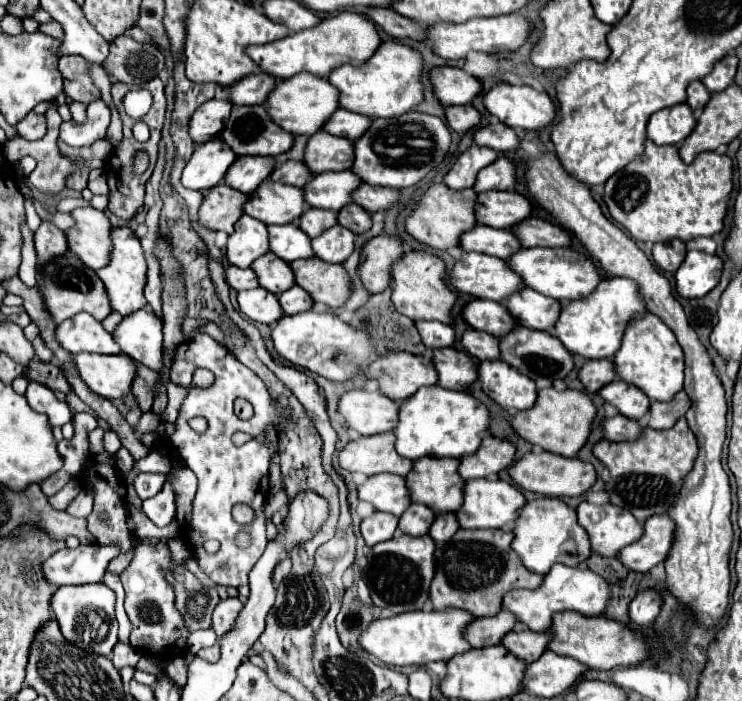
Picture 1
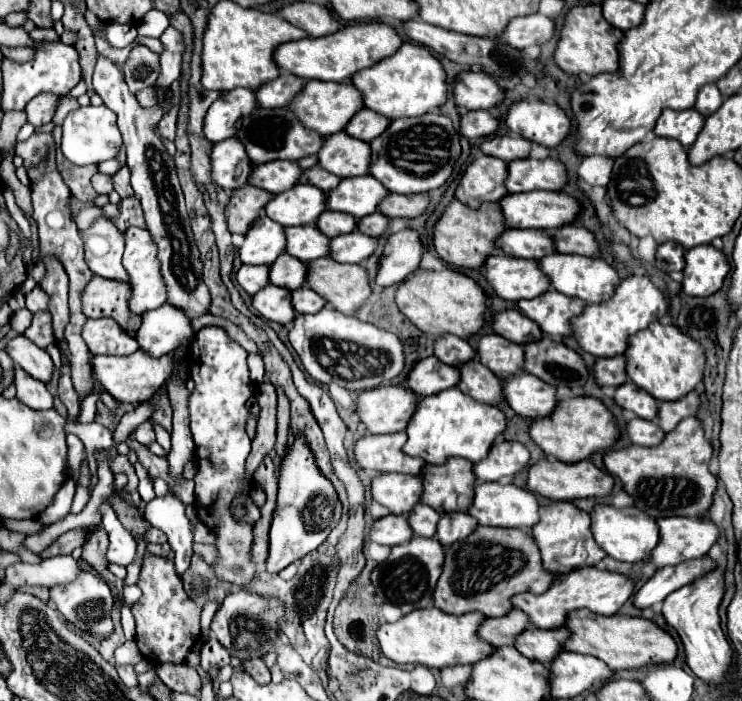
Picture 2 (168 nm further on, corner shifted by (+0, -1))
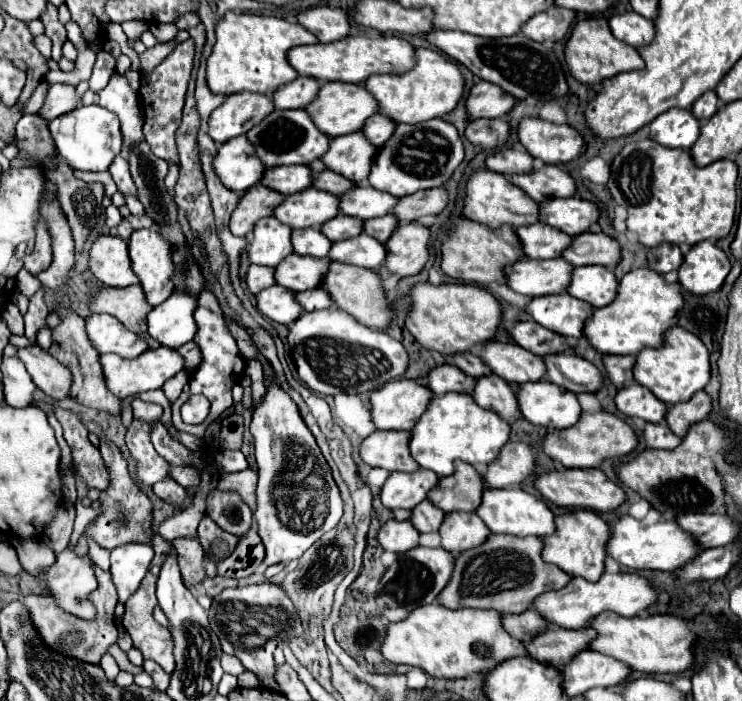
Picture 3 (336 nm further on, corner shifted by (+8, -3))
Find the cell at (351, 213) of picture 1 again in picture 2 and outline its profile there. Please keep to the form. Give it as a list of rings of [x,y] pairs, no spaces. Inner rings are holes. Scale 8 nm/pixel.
[[[373,212],[373,214],[367,214],[365,218],[361,218],[357,222],[357,230],[363,232],[363,234],[369,234],[373,238],[377,238],[377,236],[381,236],[385,232],[387,222],[389,222],[387,216],[383,216],[381,212]]]

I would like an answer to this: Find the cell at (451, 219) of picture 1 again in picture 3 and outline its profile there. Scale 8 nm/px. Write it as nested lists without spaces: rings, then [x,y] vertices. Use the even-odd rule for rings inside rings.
[[[461,218],[449,238],[443,242],[441,268],[449,278],[463,280],[487,288],[489,284],[505,284],[505,268],[515,264],[519,258],[525,258],[521,242],[511,226],[501,226],[499,230],[489,230],[487,226]]]

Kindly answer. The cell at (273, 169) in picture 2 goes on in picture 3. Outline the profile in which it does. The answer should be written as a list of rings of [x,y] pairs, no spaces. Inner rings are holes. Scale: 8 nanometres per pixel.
[[[281,166],[269,168],[261,180],[267,188],[273,188],[285,196],[297,194],[313,184],[313,172],[309,166]]]

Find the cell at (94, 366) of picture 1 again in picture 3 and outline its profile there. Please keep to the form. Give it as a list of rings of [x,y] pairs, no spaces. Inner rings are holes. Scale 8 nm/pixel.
[[[149,348],[147,352],[143,352],[137,358],[121,358],[117,354],[103,354],[101,356],[103,362],[103,374],[107,380],[107,388],[117,396],[117,398],[127,398],[127,396],[135,396],[147,390],[155,390],[161,388],[165,380],[173,378],[177,372],[185,370],[185,360],[177,350],[171,348]]]

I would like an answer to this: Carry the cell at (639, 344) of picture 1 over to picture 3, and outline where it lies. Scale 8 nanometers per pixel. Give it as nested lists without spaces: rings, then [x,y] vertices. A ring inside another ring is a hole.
[[[679,326],[671,328],[665,336],[667,344],[663,348],[645,348],[637,354],[637,368],[633,370],[635,380],[649,388],[661,402],[677,404],[689,400],[697,390],[703,390],[711,378],[711,362],[709,350],[705,348],[703,340],[689,330]]]

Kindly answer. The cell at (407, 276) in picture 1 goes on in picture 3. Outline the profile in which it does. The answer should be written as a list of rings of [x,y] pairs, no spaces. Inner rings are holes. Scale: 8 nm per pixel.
[[[429,282],[417,284],[411,290],[413,310],[405,320],[407,330],[415,340],[443,356],[453,356],[455,352],[469,352],[473,346],[487,344],[497,336],[501,324],[501,304],[485,288],[473,284],[441,284],[433,286]]]

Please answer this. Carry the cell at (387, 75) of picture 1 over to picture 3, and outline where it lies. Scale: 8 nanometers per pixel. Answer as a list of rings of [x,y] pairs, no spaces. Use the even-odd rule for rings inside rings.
[[[419,48],[415,54],[417,54],[417,66],[413,70],[401,76],[379,74],[379,76],[371,76],[365,82],[365,88],[379,102],[379,112],[403,124],[419,124],[453,112],[465,92],[465,78],[457,62],[449,60],[447,56],[431,48]]]

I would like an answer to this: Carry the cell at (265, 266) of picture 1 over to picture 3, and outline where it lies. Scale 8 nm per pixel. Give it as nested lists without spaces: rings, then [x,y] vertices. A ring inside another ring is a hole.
[[[293,254],[277,266],[275,278],[277,284],[293,292],[303,292],[321,286],[321,280],[325,278],[325,268],[329,268],[329,258],[313,260],[313,256]]]

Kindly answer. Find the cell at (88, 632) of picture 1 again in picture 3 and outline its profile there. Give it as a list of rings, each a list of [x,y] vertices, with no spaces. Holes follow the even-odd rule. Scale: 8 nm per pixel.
[[[65,548],[39,582],[55,596],[55,602],[65,612],[87,620],[95,616],[95,608],[87,602],[87,596],[97,588],[89,556],[77,556],[73,548]]]

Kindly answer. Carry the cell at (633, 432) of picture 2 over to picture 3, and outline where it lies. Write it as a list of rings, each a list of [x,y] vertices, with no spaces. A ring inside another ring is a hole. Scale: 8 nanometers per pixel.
[[[663,422],[663,424],[647,424],[645,426],[645,442],[647,448],[665,448],[665,450],[673,450],[681,444],[679,436],[673,436],[671,428]]]

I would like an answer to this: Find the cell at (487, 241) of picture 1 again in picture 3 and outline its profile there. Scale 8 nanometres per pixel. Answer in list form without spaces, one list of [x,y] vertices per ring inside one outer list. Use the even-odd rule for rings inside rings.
[[[531,224],[531,226],[521,226],[515,230],[517,236],[521,238],[523,252],[529,258],[559,258],[561,252],[571,244],[571,236],[565,232],[557,232],[557,228],[549,228],[547,224]]]

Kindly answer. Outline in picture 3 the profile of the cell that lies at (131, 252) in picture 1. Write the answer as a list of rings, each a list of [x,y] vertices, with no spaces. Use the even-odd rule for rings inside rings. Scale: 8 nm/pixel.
[[[135,230],[129,238],[129,256],[133,272],[139,276],[147,302],[157,306],[173,292],[173,248],[161,240],[157,230]]]

